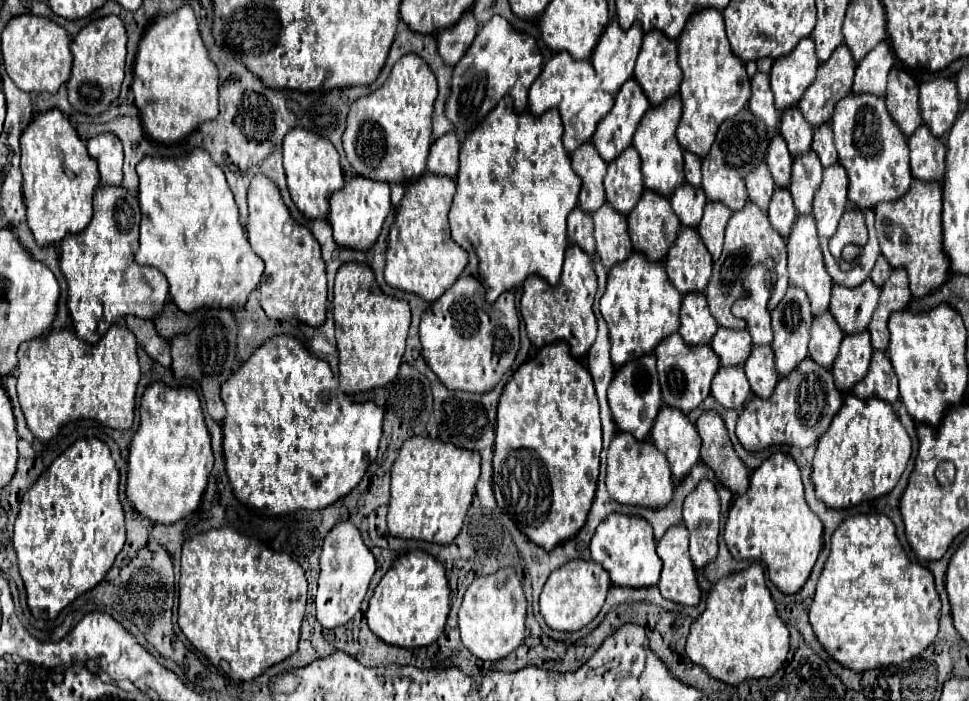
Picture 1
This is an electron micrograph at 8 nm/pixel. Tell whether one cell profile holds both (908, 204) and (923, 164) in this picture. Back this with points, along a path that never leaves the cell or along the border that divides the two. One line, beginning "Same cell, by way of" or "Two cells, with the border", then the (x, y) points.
Two cells, with the border (914, 178), (918, 179), (919, 181), (934, 181), (942, 184)

